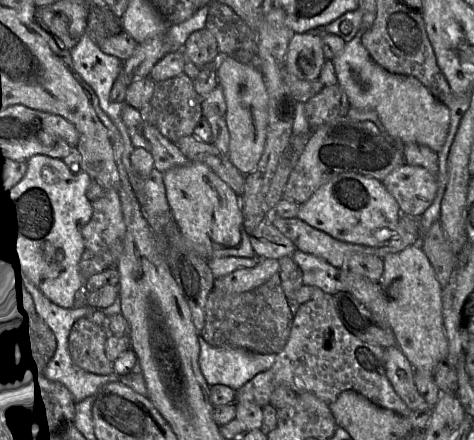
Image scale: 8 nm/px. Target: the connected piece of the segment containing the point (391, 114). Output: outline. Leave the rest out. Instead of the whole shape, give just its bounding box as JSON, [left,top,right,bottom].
[333,31,450,152]

